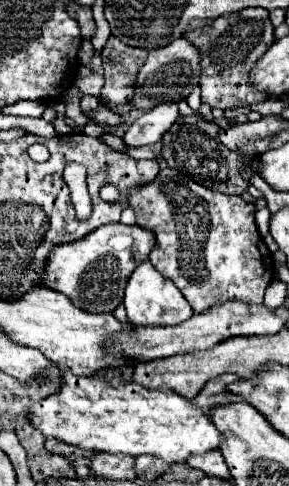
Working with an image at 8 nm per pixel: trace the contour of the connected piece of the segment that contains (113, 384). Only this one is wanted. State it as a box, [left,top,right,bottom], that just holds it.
[25,368,223,464]

